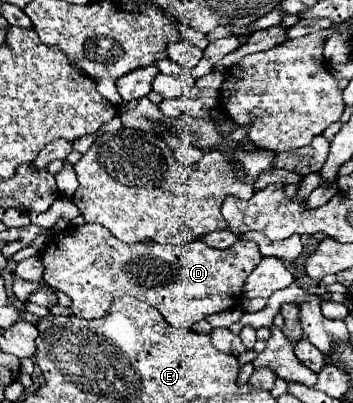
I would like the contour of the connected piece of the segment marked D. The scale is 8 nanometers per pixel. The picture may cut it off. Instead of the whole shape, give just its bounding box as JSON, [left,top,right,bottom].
[41,224,261,328]

